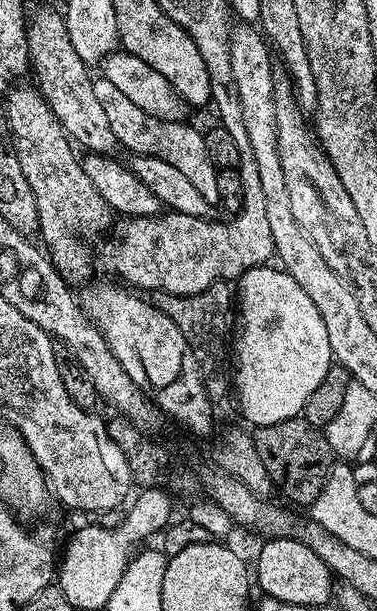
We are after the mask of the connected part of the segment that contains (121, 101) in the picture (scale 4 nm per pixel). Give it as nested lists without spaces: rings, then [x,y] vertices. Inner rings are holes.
[[[95,78],[94,88],[96,97],[105,115],[108,116],[108,125],[112,125],[112,133],[116,133],[121,146],[124,145],[128,150],[134,151],[135,156],[151,155],[160,161],[168,161],[168,165],[180,169],[180,173],[184,173],[184,177],[192,181],[195,189],[204,196],[204,201],[212,205],[218,203],[216,177],[219,168],[215,167],[208,157],[208,149],[204,149],[204,134],[201,130],[197,131],[196,128],[189,127],[186,121],[169,123],[144,113],[140,105],[132,105],[132,101],[128,101],[128,97],[124,97],[124,93],[120,93],[120,89],[116,89],[116,85],[112,85],[112,81],[107,79]]]

